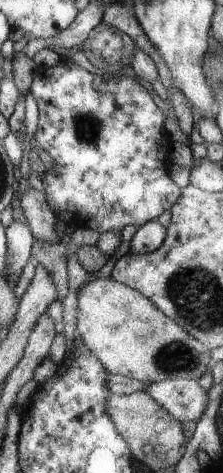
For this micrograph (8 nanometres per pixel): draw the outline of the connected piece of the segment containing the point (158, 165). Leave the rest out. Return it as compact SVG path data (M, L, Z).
M61 60L54 66L39 65L28 90L39 110L33 142L54 160L43 180L46 200L54 213L73 214L78 225L102 234L112 230L121 232L130 224L140 227L158 219L164 210L178 202L182 191L166 174L164 166L170 156L170 136L164 128L164 112L136 80L122 77L107 81L76 64L68 65Z

